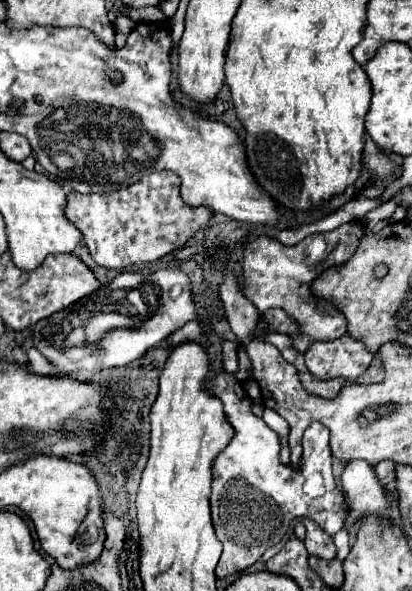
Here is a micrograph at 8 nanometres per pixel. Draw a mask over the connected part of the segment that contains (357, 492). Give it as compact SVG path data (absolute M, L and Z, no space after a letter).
M351 462L345 466L341 476L341 490L351 510L367 514L389 516L391 504L387 500L387 490L379 484L373 466L367 462Z

